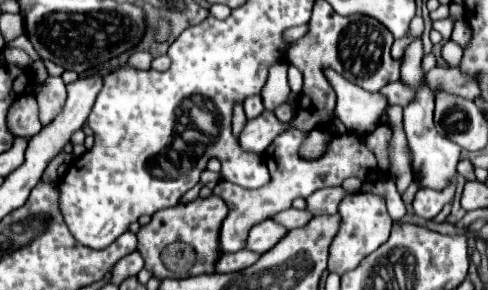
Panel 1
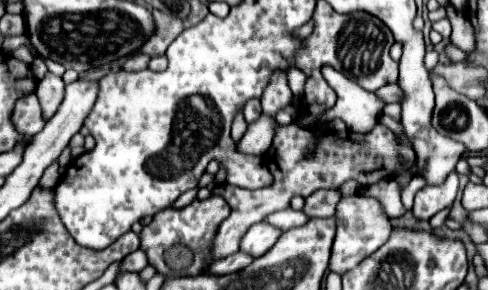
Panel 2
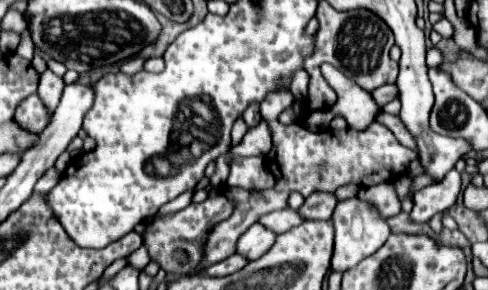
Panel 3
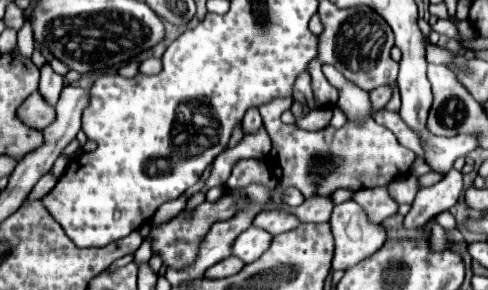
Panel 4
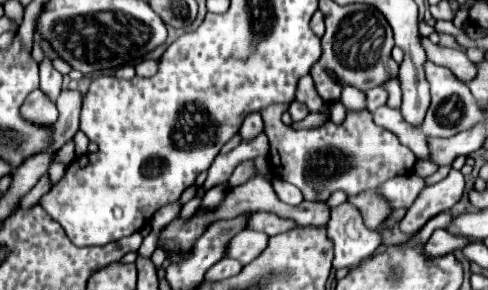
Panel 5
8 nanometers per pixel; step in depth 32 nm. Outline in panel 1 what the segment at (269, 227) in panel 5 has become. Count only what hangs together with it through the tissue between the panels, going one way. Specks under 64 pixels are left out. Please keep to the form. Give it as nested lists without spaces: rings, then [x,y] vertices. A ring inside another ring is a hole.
[[[288,208],[288,210],[282,210],[278,212],[276,216],[272,216],[272,220],[276,224],[282,224],[284,228],[300,228],[304,224],[308,224],[312,216],[308,216],[308,210],[296,210],[296,208]]]

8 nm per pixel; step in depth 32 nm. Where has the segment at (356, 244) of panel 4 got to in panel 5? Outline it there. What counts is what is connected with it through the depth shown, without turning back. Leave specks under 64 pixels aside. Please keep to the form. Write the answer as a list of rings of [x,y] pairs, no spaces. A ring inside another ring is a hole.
[[[348,202],[330,210],[326,234],[334,244],[336,270],[360,262],[380,246],[380,232],[368,230],[362,224],[360,212]]]

